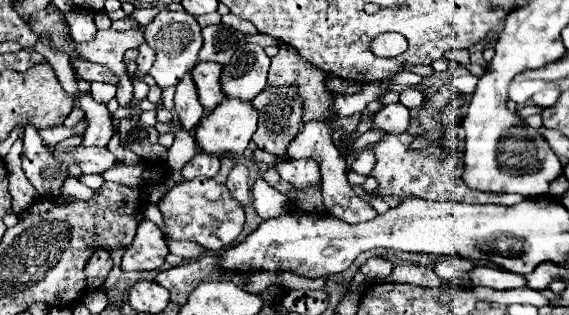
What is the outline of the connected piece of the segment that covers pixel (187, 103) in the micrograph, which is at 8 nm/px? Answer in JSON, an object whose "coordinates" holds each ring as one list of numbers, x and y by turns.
{"coordinates":[[188,72,176,86,176,96,174,96,178,120,186,130,192,130,204,116,204,108,198,100,198,88,194,86,192,74]]}

